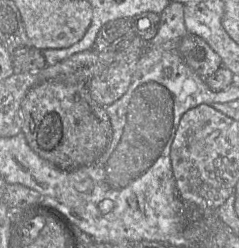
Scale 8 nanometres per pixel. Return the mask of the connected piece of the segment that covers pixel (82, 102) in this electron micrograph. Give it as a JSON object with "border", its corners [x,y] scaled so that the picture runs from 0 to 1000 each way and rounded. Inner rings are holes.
{"border":[[[192,327],[134,351],[88,415],[92,532],[126,597],[264,690],[393,657],[452,597],[469,504],[435,427],[397,411],[368,339]]]}

